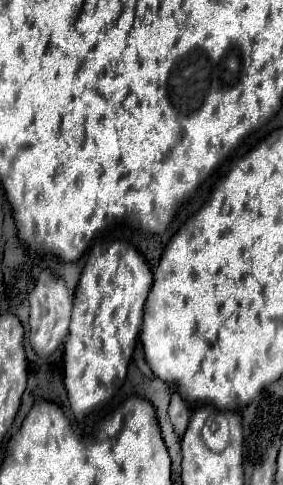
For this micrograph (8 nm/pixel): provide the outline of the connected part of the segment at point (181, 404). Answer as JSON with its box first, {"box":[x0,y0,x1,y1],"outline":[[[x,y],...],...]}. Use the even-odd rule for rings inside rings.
{"box":[169,393,191,437],"outline":[[[173,393],[171,403],[169,403],[169,421],[179,437],[183,437],[183,433],[189,425],[189,417],[191,417],[189,403],[183,401],[183,397],[179,397],[179,393]]]}

